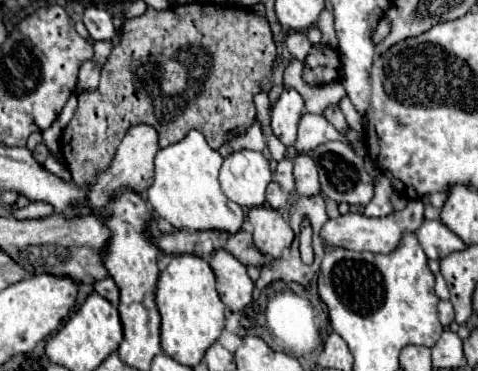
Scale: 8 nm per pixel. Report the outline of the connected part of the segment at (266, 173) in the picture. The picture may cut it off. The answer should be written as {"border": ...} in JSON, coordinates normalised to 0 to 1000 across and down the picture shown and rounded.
{"border":[[[525,402],[483,412],[462,450],[462,515],[504,558],[546,558],[554,547],[554,504],[567,488],[563,434]]]}

